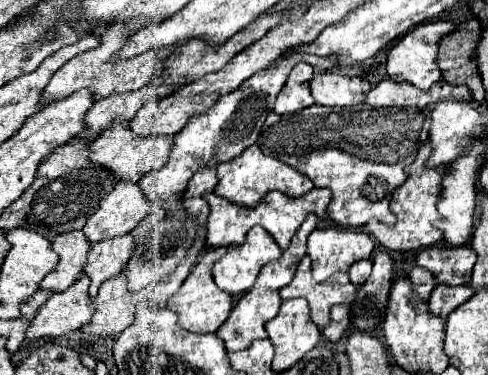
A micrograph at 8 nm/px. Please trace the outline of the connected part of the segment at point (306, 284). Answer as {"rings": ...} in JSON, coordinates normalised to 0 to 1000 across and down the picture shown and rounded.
{"rings":[[[625,683],[605,725],[596,757],[576,768],[576,795],[625,795],[637,821],[637,853],[662,875],[674,864],[674,821],[686,811],[715,811],[723,805],[732,763],[715,747],[711,725],[691,725],[666,752],[637,747],[637,699]]]}

